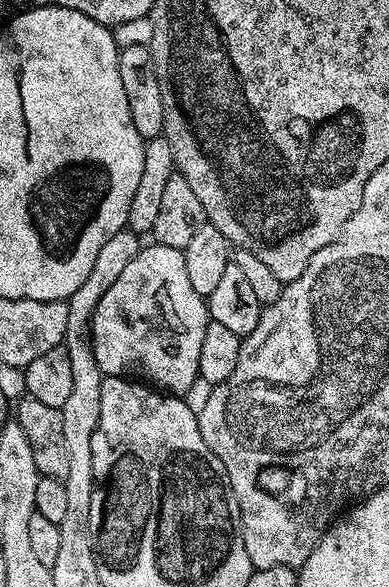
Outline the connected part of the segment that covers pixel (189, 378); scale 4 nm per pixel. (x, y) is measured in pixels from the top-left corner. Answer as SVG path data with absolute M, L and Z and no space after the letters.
M154 242L148 245L148 248L147 245L140 247L137 258L125 266L121 278L117 278L117 282L105 290L105 298L97 302L89 329L91 353L104 376L142 378L164 393L182 394L193 386L199 376L201 341L205 338L209 323L207 302L189 283L182 248L161 246Z

